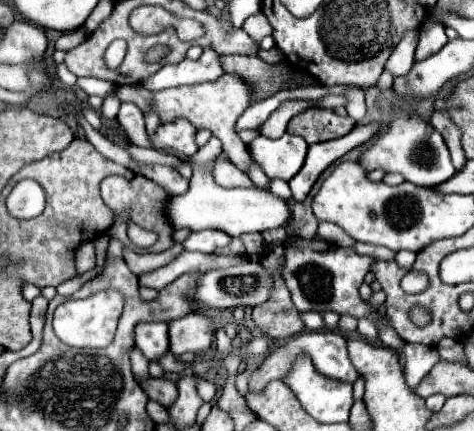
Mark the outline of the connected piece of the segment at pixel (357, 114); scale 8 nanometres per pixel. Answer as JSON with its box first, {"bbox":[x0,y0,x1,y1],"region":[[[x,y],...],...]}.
{"bbox":[345,89,365,123],"region":[[[355,89],[355,91],[349,91],[345,97],[349,99],[349,103],[347,103],[347,113],[349,113],[349,117],[359,123],[359,121],[365,117],[364,92],[360,89]]]}

